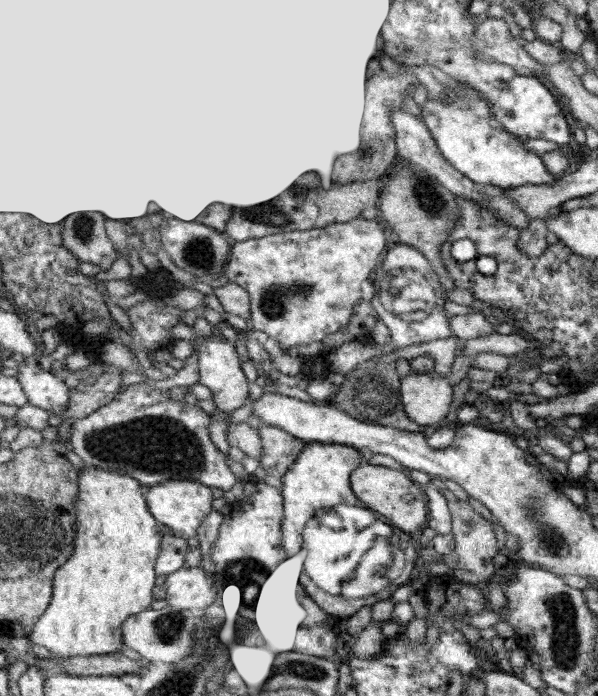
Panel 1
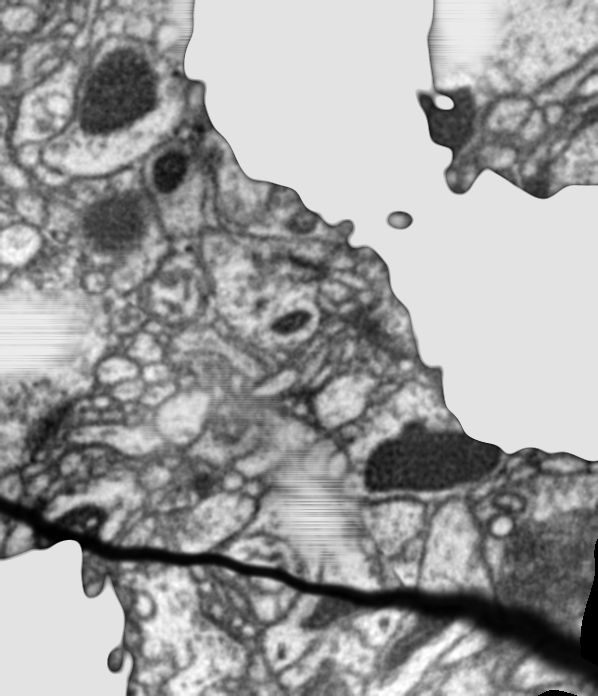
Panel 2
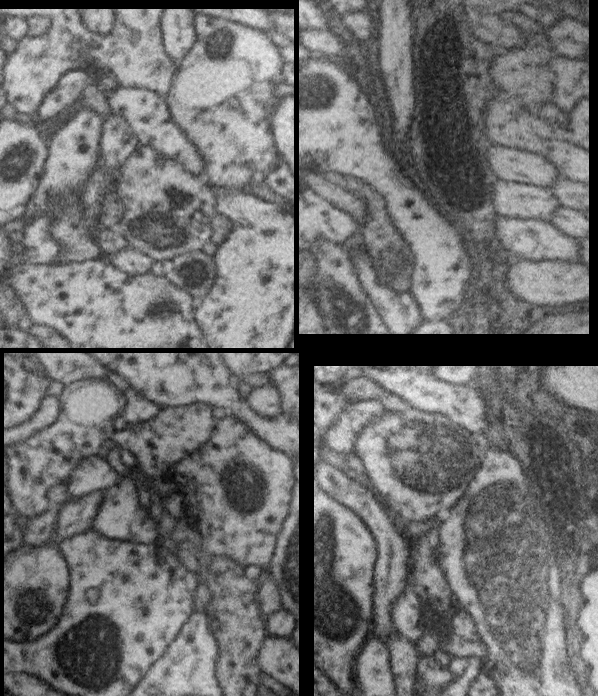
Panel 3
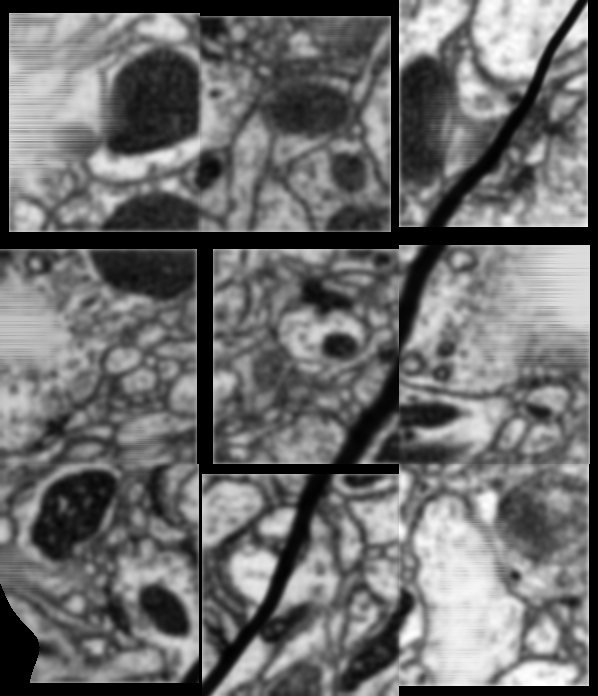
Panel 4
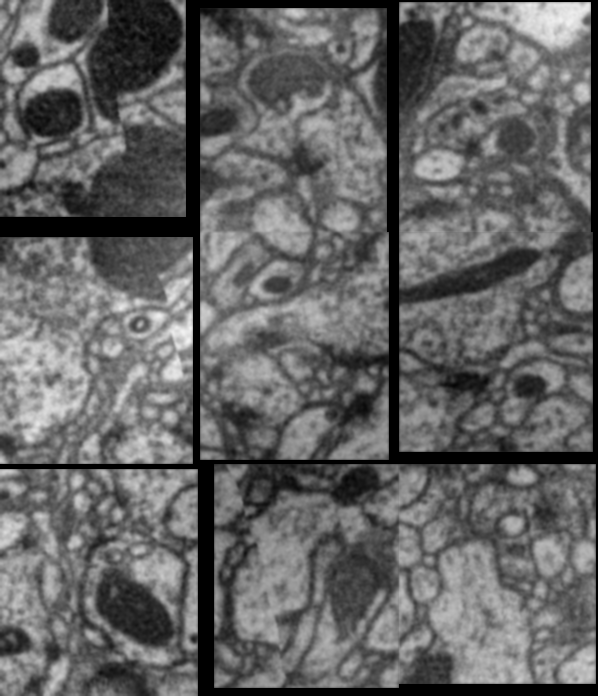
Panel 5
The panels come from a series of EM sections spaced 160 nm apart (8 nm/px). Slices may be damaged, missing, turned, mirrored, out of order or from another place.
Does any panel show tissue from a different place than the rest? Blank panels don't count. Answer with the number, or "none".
3

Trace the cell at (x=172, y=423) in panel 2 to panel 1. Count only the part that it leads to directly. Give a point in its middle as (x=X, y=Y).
(x=426, y=398)

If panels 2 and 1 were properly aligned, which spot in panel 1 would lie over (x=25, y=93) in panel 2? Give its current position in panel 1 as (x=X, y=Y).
(x=556, y=93)

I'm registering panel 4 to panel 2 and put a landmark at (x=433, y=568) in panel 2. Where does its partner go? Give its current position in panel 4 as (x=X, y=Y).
(x=428, y=526)

